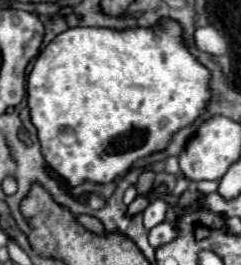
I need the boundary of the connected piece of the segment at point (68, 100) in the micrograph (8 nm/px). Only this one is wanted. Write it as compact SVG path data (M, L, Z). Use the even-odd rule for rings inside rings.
M164 17L160 19L154 27L134 27L134 29L108 29L108 27L72 27L60 35L56 35L44 51L40 51L30 75L28 75L28 109L30 109L30 119L32 125L38 129L38 139L40 139L40 147L42 147L42 157L46 159L48 167L54 169L70 187L78 187L86 181L92 183L112 183L118 175L128 173L128 169L134 165L136 159L144 159L150 157L156 151L164 151L174 133L180 131L182 127L192 125L204 111L206 105L212 99L212 87L210 87L210 71L190 53L186 41L184 41L184 33L182 33L182 25L176 19Z

